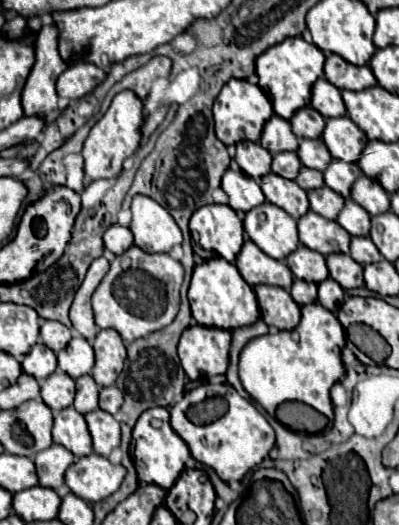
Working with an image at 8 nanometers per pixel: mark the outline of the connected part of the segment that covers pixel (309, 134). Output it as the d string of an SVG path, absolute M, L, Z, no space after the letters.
M304 107L296 111L296 115L290 119L290 125L298 139L318 139L324 131L324 117L316 109Z

